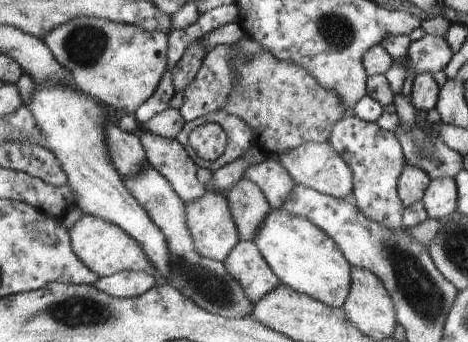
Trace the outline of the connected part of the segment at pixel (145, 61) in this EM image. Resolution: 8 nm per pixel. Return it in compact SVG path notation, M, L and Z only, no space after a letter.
M80 17L54 29L43 41L60 65L72 73L77 88L102 105L126 109L128 113L136 114L154 96L170 69L169 34L148 32L134 25Z

